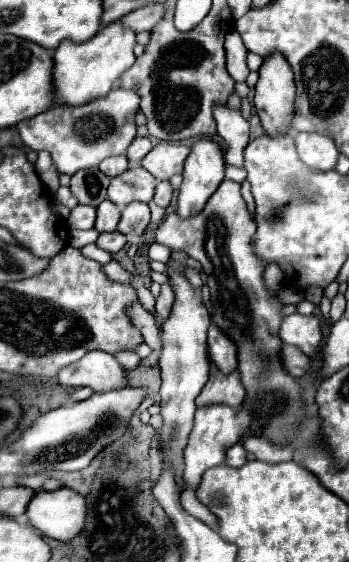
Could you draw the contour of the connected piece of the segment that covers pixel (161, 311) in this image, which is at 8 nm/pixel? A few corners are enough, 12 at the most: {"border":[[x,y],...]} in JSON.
{"border":[[169,284],[161,286],[157,298],[157,314],[165,320],[171,312],[173,290]]}

